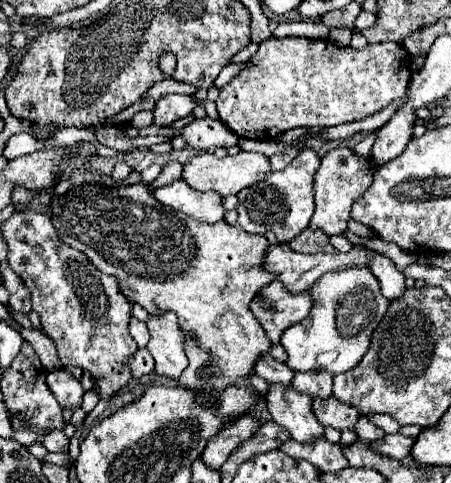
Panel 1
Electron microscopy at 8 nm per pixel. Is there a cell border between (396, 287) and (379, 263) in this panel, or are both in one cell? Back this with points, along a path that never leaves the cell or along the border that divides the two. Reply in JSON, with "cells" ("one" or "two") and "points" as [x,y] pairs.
{"cells":"one","points":[[385,276]]}

